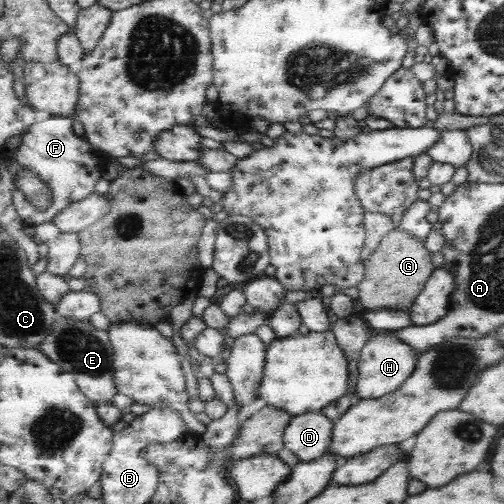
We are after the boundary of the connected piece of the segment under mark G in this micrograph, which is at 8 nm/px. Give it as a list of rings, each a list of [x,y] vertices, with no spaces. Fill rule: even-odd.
[[[399,228],[393,229],[383,239],[378,250],[365,262],[365,280],[357,287],[360,309],[411,309],[436,270],[433,268],[433,254],[425,247],[425,241]]]

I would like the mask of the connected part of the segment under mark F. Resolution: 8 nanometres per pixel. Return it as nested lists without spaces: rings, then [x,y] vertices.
[[[52,115],[49,118],[31,125],[28,130],[14,142],[15,156],[9,159],[9,171],[19,174],[32,170],[49,186],[53,193],[53,202],[47,210],[39,210],[27,200],[26,194],[15,188],[13,205],[23,222],[39,225],[55,220],[56,216],[74,202],[79,202],[95,193],[95,187],[103,172],[107,170],[110,157],[97,150],[85,136],[79,137],[73,132],[73,121],[70,116]]]

